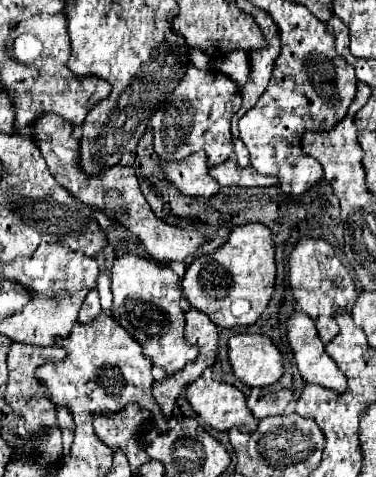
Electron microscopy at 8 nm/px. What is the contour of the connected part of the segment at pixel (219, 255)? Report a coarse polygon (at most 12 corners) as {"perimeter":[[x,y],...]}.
{"perimeter":[[247,223],[185,271],[191,307],[253,325],[275,291],[275,241]]}

